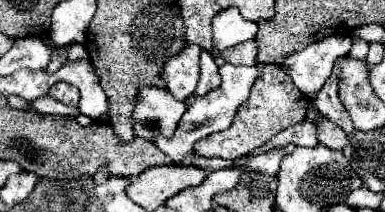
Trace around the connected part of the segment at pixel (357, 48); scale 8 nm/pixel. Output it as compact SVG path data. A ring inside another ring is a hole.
M355 37L349 55L351 57L357 57L357 59L365 59L367 57L367 51L369 51L369 43L365 39L361 39L361 37Z

